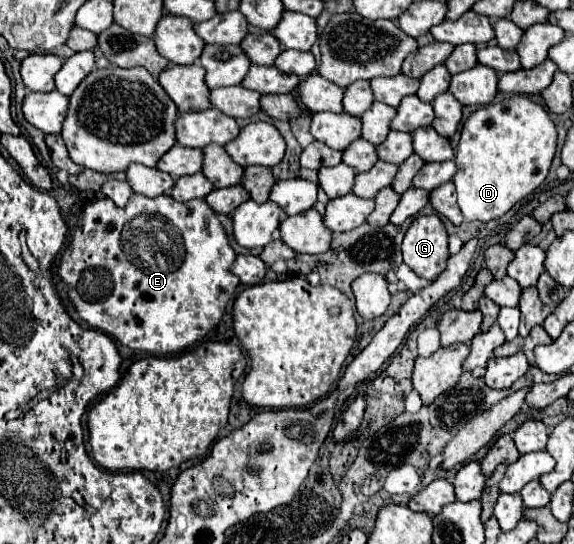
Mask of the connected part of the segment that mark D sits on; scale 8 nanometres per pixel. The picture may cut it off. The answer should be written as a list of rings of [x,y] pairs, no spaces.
[[[512,95],[474,111],[462,127],[454,157],[458,165],[454,185],[464,219],[484,223],[498,219],[520,199],[536,191],[550,171],[556,143],[558,131],[548,111],[526,95]]]

